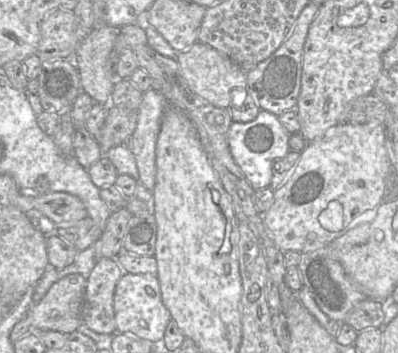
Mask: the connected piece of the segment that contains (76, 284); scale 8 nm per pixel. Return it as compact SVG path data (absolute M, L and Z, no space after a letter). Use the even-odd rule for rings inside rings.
M70 274L54 282L44 297L27 312L33 330L53 330L65 335L75 332L82 322L81 308L85 287L86 278L81 274Z

